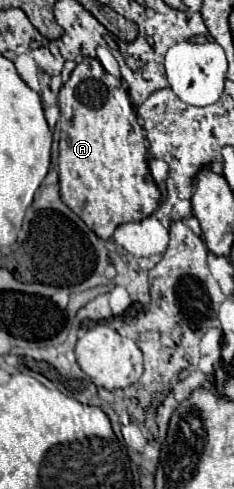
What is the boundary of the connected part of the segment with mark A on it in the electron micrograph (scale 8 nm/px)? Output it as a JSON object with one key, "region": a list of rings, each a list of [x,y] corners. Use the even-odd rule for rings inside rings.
{"region":[[[86,57],[72,71],[68,83],[62,85],[58,95],[60,117],[60,137],[53,133],[52,145],[59,145],[58,174],[60,197],[82,221],[100,237],[110,239],[118,225],[130,221],[142,221],[158,209],[160,191],[154,185],[146,163],[144,129],[138,125],[136,111],[130,105],[130,97],[118,79],[104,71],[98,59]]]}

